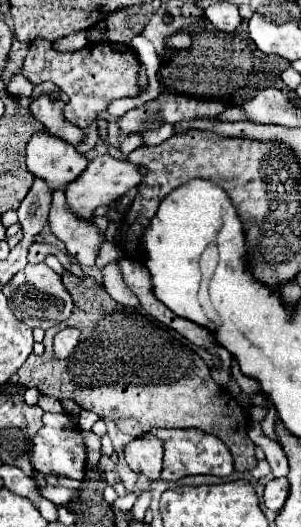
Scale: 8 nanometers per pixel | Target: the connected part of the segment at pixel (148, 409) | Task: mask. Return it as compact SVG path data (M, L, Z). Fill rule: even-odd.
M68 271L62 275L62 283L66 291L74 299L74 311L70 319L66 319L60 327L52 327L46 331L44 337L44 353L42 355L30 355L26 363L18 369L18 383L22 387L36 387L42 395L52 395L56 399L74 399L76 403L82 405L82 409L94 411L96 415L104 419L112 419L120 431L132 435L132 437L142 437L150 429L174 429L174 427L196 427L202 429L210 435L216 435L226 443L234 457L234 469L236 471L250 471L256 467L256 455L254 455L254 443L246 435L246 429L242 427L230 427L232 421L224 417L218 411L218 399L222 397L222 389L214 383L210 377L210 367L198 357L194 351L192 343L178 335L176 331L164 327L158 321L146 321L144 315L140 315L136 309L128 309L120 303L116 303L102 285L96 283L94 277L76 277ZM64 327L76 327L80 331L80 343L72 351L70 357L60 361L54 355L52 349L52 339L54 335L64 329Z

